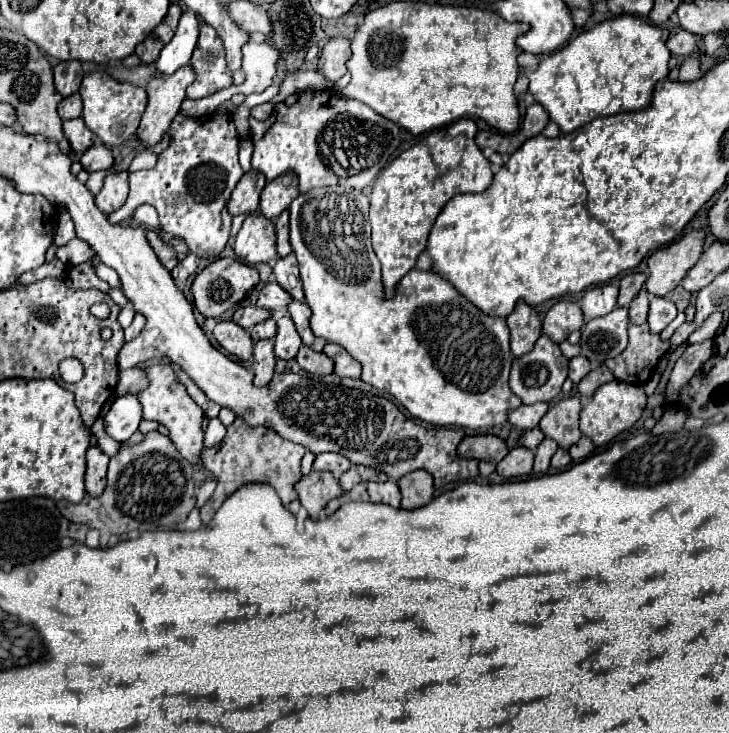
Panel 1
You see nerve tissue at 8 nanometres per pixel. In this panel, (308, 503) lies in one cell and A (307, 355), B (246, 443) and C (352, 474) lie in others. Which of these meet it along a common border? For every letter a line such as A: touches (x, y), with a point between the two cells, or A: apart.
A: apart
B: touches (295, 489)
C: touches (340, 485)

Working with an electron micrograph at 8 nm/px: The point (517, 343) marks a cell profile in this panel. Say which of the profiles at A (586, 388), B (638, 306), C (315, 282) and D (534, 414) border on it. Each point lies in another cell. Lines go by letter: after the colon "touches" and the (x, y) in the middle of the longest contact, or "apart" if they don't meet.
A: apart
B: apart
C: touches (509, 337)
D: apart

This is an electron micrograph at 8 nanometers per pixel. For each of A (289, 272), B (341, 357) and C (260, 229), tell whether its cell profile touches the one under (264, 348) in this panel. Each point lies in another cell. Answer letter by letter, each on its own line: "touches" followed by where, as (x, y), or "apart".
A: apart
B: apart
C: apart

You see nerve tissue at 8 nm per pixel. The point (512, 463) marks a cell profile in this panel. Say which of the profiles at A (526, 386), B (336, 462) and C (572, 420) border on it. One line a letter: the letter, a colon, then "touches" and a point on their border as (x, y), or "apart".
A: apart
B: apart
C: apart

